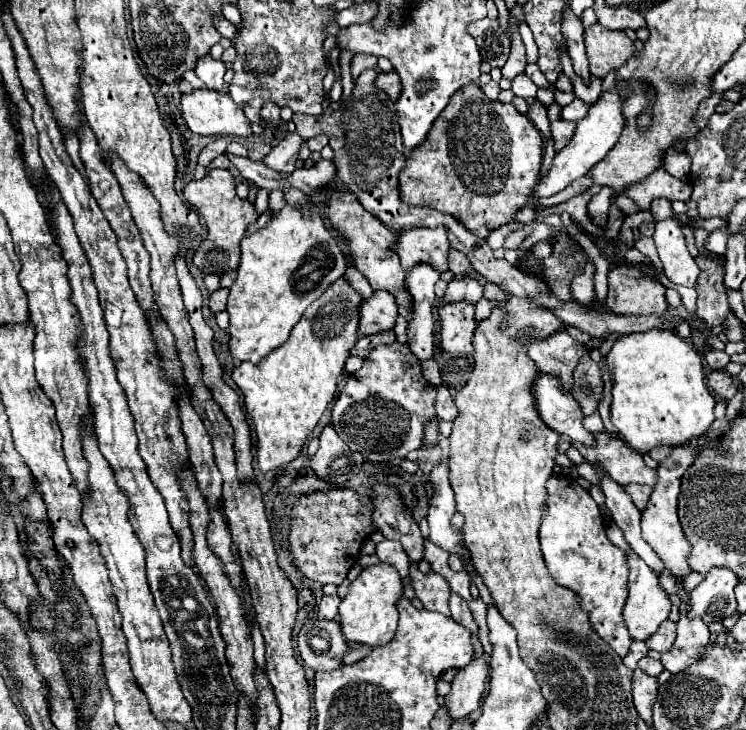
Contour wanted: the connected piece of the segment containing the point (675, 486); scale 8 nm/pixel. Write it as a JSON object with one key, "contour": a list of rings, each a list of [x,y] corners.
{"contour":[[[677,446],[677,448],[673,448],[669,458],[659,462],[659,466],[657,466],[657,484],[653,488],[653,494],[651,494],[649,502],[647,502],[647,508],[643,510],[643,520],[641,520],[643,538],[655,550],[655,554],[663,560],[665,570],[669,570],[669,574],[673,574],[675,578],[681,578],[681,580],[685,580],[693,570],[687,564],[687,554],[691,552],[691,544],[685,538],[683,528],[681,528],[679,518],[677,518],[677,496],[679,496],[681,476],[691,466],[695,454],[697,454],[697,446],[691,446],[691,448]]]}

